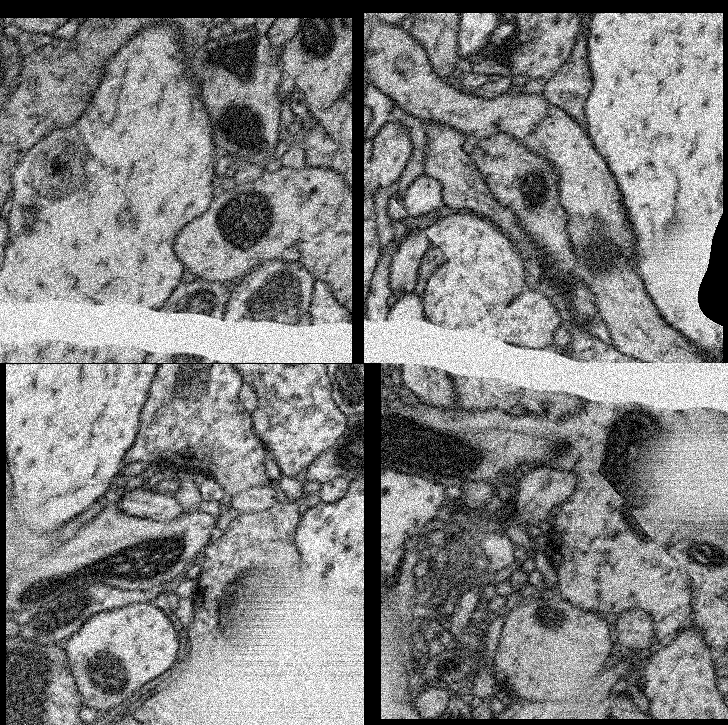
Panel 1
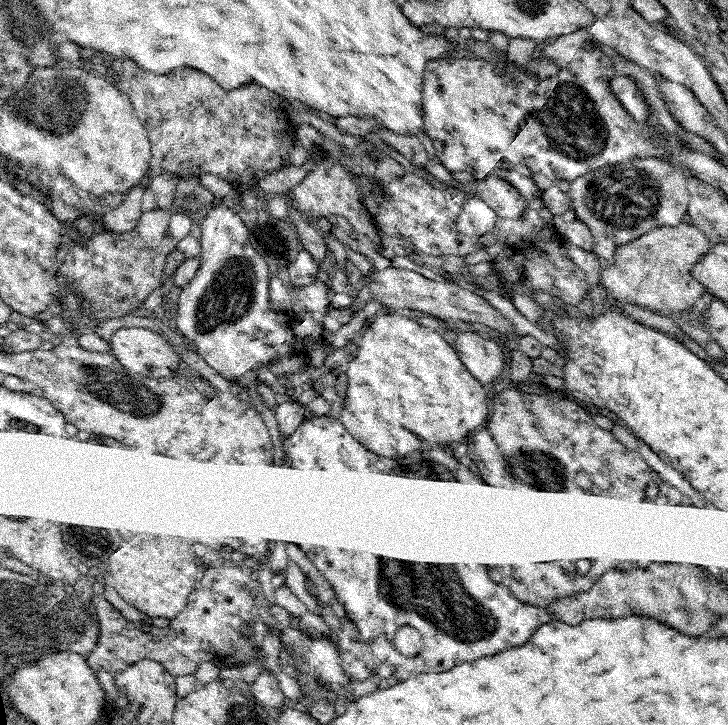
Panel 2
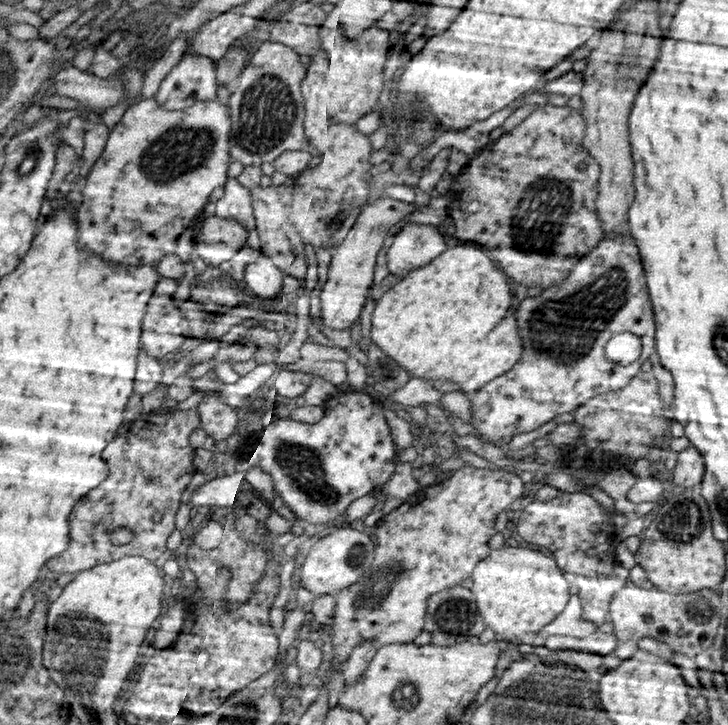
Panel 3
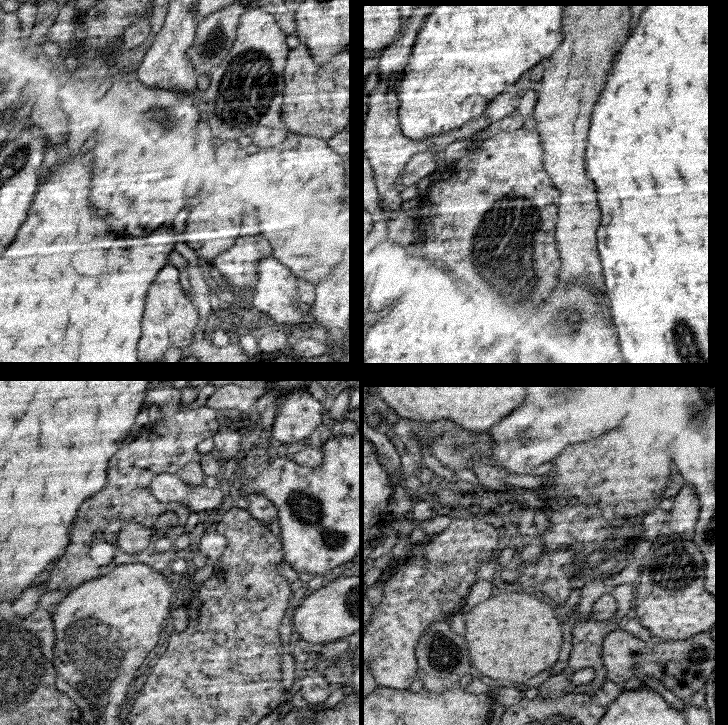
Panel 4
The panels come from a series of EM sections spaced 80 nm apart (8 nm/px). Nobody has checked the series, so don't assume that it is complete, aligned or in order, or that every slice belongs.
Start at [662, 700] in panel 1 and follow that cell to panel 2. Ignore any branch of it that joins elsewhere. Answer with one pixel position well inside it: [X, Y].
[60, 694]

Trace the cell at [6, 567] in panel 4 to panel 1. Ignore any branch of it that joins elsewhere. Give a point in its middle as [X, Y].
[89, 260]

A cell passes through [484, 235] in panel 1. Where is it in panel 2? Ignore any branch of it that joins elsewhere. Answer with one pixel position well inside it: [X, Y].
[408, 389]

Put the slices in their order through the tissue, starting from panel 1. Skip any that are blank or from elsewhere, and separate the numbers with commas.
1, 4, 3, 2

